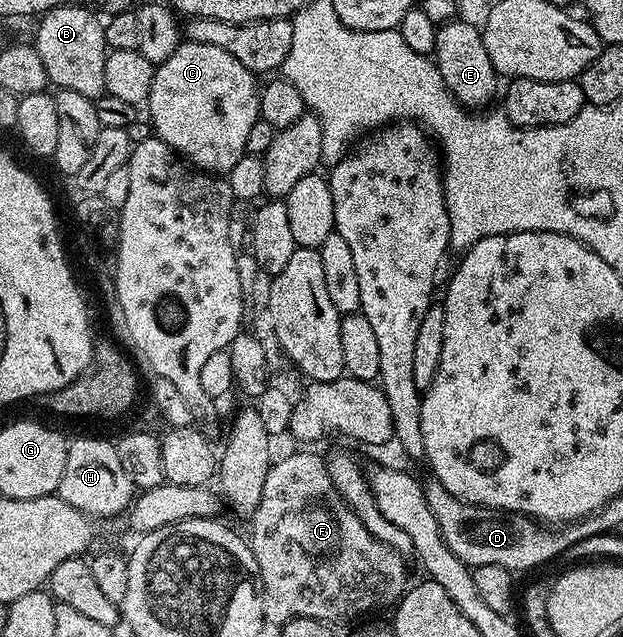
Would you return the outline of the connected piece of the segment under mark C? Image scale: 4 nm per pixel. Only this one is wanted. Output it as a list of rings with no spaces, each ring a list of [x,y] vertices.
[[[180,41],[177,52],[169,56],[162,64],[155,67],[153,84],[147,97],[146,109],[151,109],[151,122],[155,125],[154,133],[168,148],[175,151],[180,159],[186,160],[192,167],[200,171],[225,176],[247,153],[245,140],[253,124],[260,121],[259,95],[260,83],[241,60],[229,56],[221,48],[213,48],[213,44],[197,44]]]

